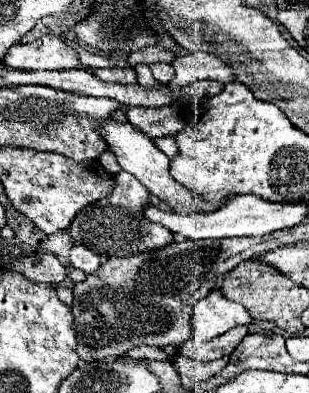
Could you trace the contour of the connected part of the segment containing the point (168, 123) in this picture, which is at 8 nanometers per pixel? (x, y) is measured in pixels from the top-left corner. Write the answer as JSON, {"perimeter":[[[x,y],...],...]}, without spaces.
{"perimeter":[[[176,105],[158,107],[158,109],[144,109],[144,107],[130,107],[126,111],[128,121],[146,133],[150,139],[176,135],[180,129],[184,129],[184,121],[178,115]]]}

